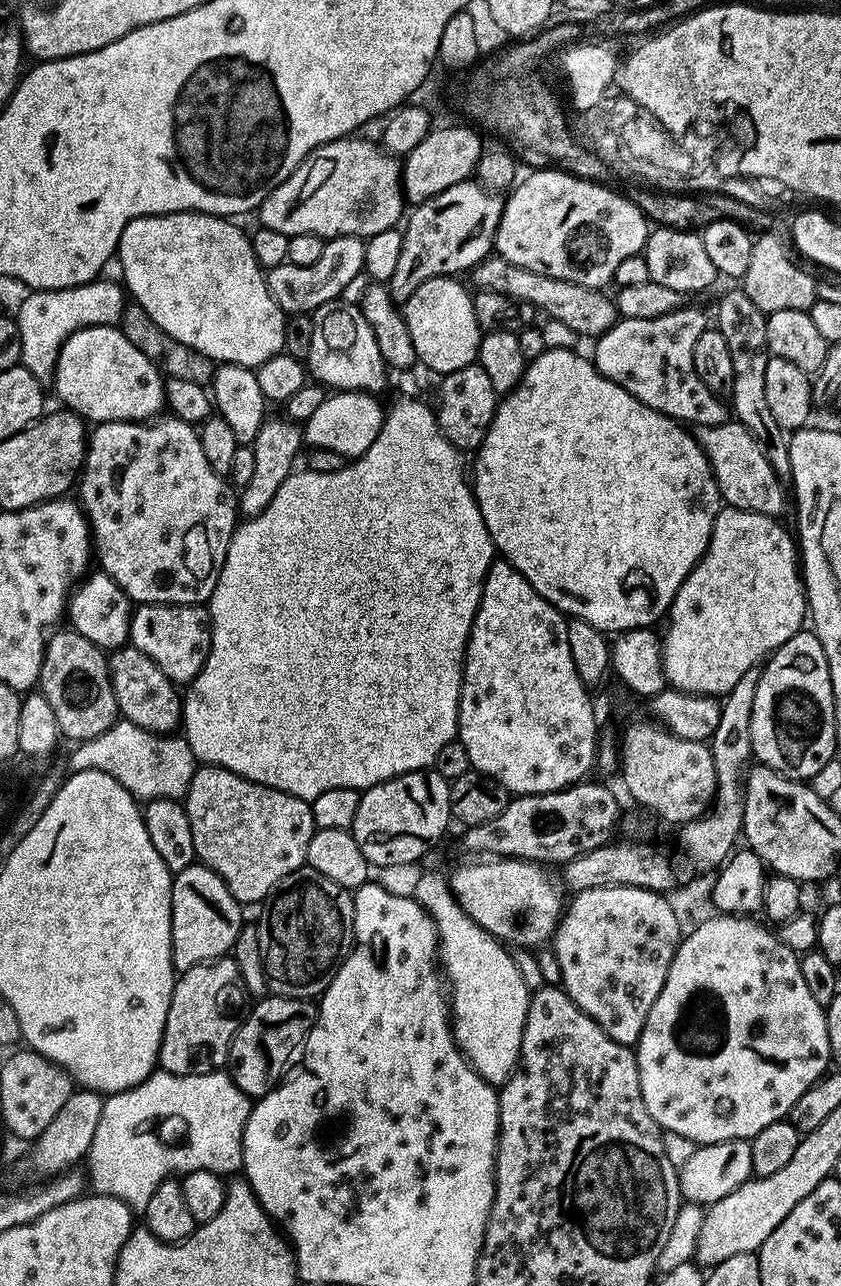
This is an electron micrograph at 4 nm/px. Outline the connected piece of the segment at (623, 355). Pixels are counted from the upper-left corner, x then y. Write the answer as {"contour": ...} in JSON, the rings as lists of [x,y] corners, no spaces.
{"contour":[[[691,306],[656,318],[620,318],[606,334],[595,337],[596,349],[590,356],[603,376],[663,416],[671,416],[688,426],[718,426],[729,419],[729,405],[698,378],[692,361],[694,342],[698,342],[698,334],[709,324],[703,310]]]}

